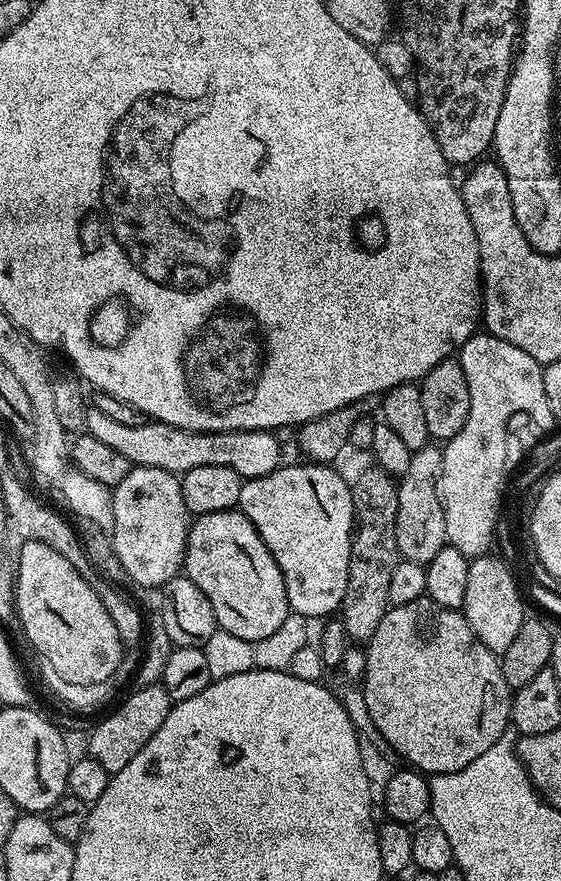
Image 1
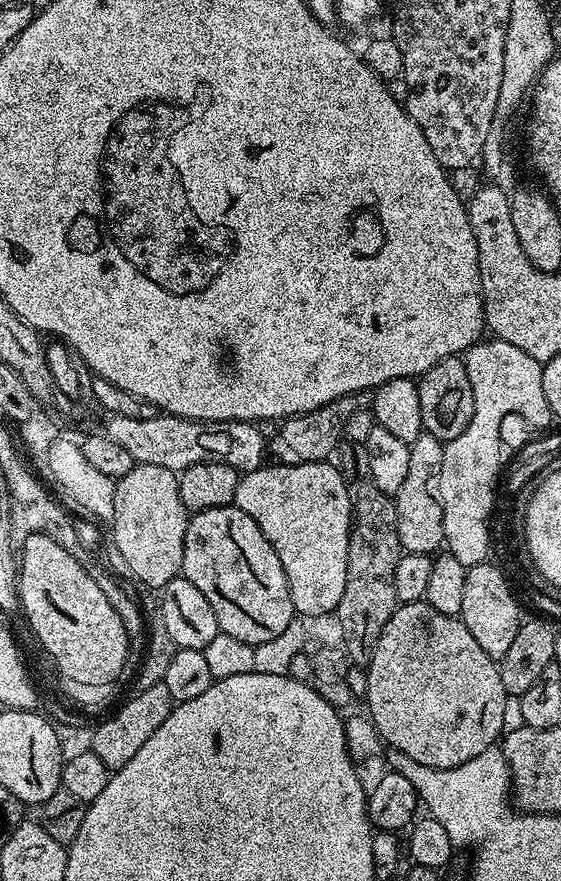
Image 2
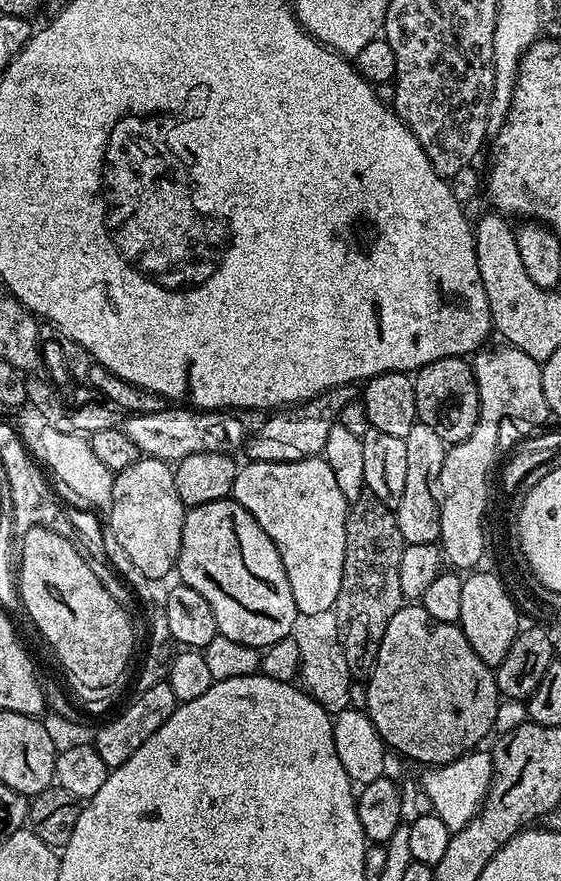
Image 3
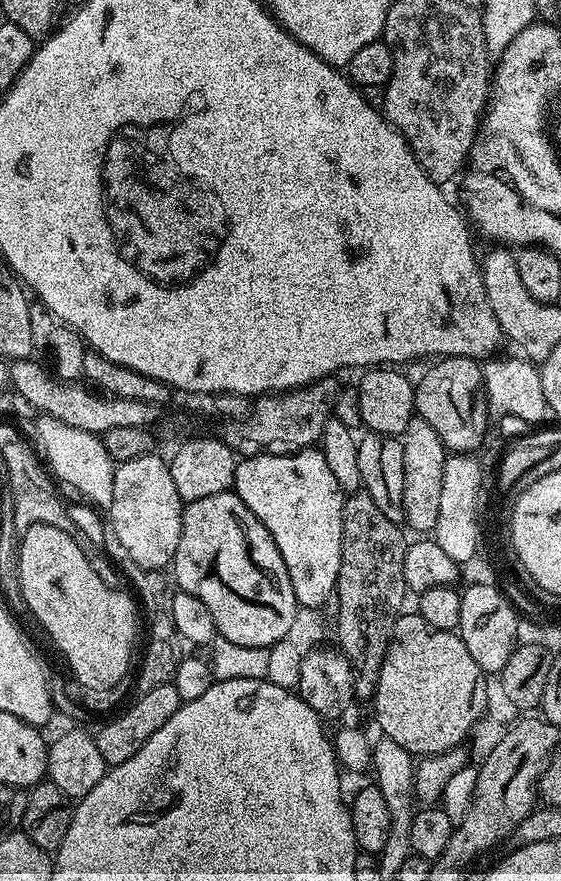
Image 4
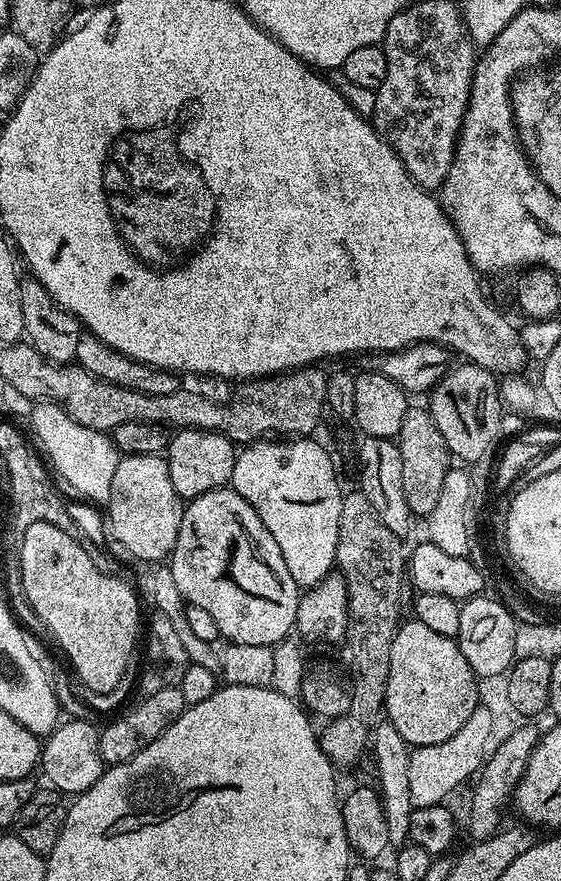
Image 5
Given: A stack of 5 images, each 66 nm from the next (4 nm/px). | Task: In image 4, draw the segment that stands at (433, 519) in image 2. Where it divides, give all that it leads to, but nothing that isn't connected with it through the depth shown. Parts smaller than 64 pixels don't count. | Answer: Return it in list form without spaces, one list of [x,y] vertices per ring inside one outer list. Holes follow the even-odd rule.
[[[419,418],[412,419],[402,437],[402,461],[405,466],[402,506],[404,507],[403,523],[409,529],[412,527],[416,534],[428,534],[435,529],[438,510],[442,506],[444,464],[449,458],[442,438],[438,438],[434,426]]]

